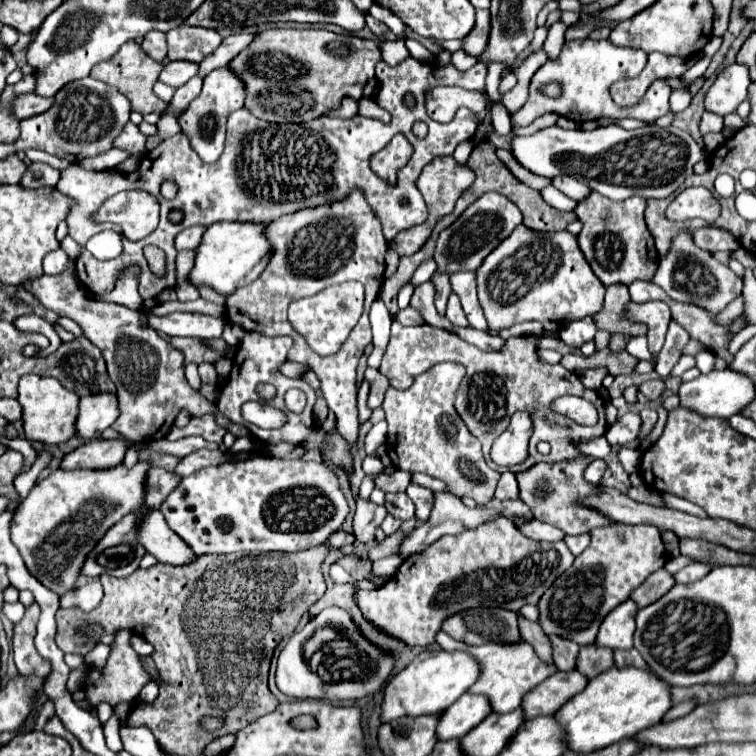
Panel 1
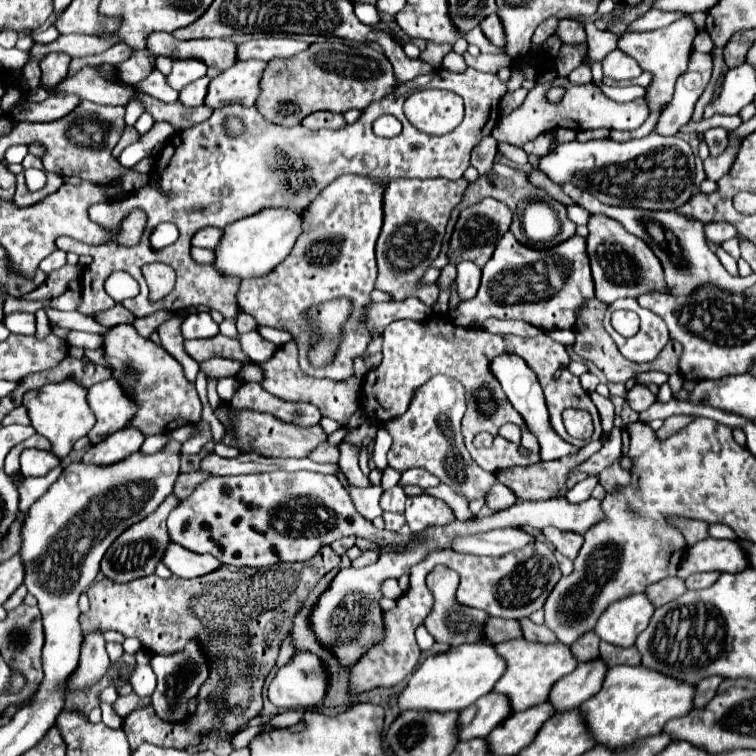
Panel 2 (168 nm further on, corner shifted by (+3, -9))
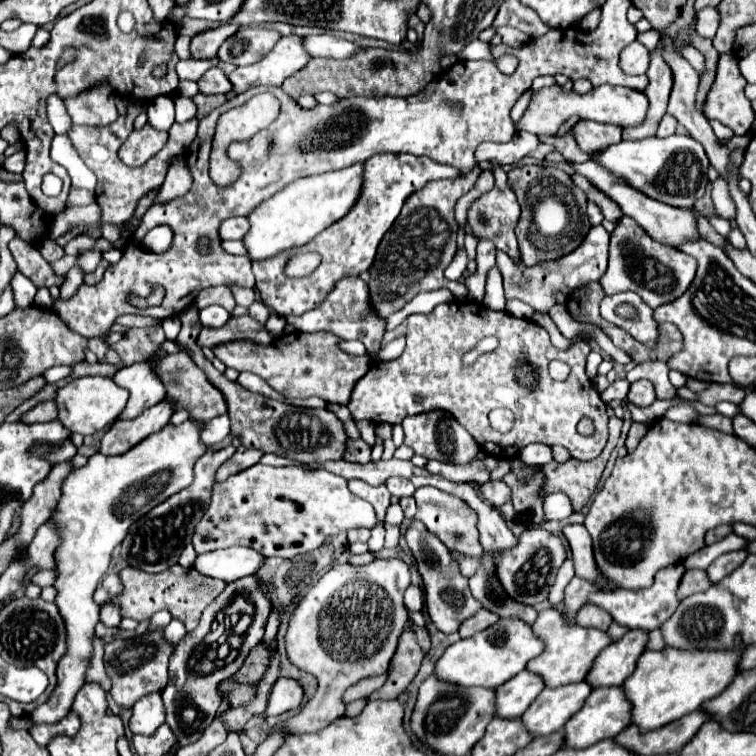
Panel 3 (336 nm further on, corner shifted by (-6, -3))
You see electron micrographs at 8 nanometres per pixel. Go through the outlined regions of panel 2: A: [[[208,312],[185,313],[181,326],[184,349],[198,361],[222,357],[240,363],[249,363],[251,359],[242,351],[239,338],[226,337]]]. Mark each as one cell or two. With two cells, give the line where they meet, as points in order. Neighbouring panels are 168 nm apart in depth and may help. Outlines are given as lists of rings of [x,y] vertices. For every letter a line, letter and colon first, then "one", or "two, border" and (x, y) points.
A: two, border (219, 331), (212, 337), (186, 340)

